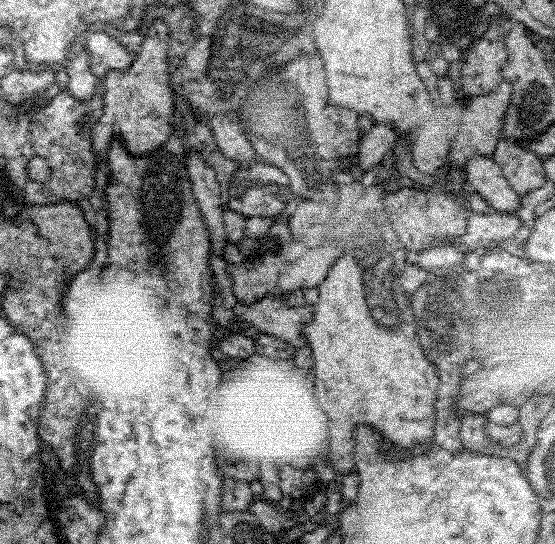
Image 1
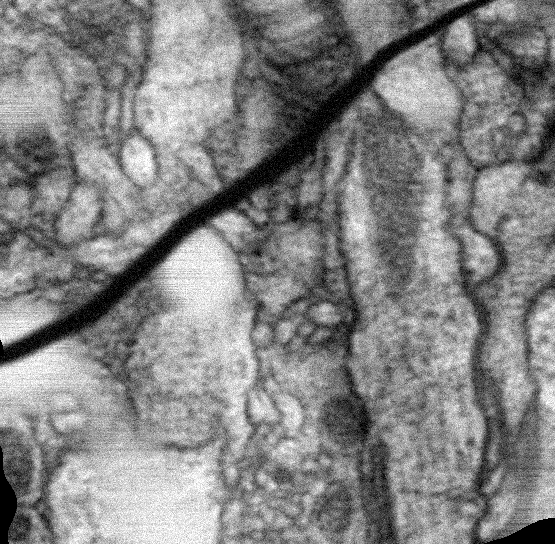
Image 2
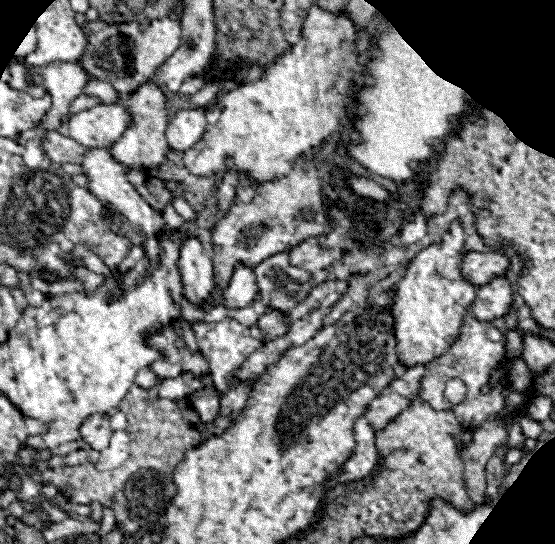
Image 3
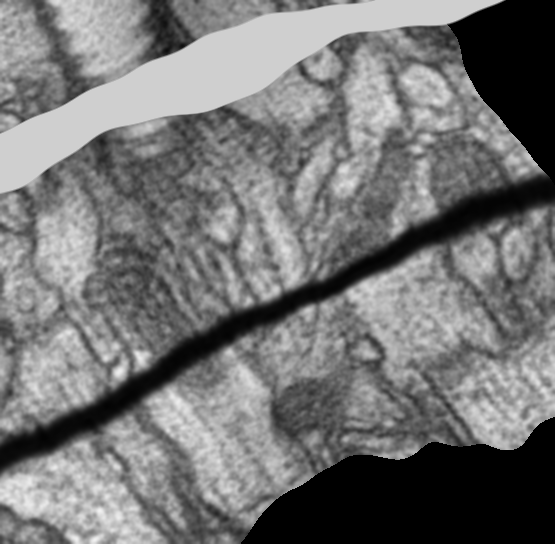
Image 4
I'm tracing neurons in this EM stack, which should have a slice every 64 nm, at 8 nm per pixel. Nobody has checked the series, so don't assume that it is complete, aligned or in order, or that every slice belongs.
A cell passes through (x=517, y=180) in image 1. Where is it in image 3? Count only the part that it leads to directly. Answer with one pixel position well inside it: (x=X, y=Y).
(x=104, y=92)

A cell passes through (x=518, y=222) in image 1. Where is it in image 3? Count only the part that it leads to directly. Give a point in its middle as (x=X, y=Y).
(x=108, y=185)

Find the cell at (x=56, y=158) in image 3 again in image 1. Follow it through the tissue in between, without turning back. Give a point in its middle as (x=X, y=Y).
(x=553, y=242)

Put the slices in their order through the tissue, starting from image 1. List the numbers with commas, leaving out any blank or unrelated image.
1, 2, 3, 4

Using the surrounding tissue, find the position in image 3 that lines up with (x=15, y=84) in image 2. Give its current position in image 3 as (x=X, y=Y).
(x=146, y=1)

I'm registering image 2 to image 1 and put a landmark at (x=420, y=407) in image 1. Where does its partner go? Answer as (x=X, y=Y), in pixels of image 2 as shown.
(x=150, y=387)

